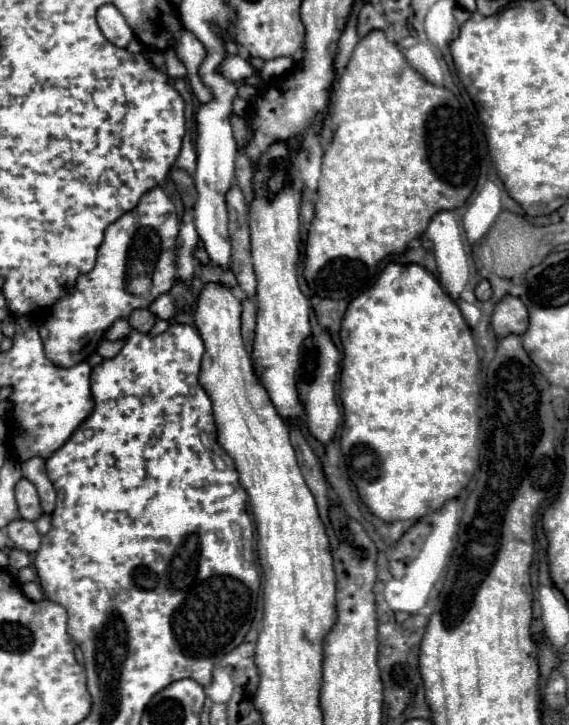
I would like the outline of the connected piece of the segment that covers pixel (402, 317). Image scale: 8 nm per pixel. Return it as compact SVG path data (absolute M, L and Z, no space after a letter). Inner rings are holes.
M389 263L371 289L353 299L340 329L343 356L338 396L345 413L341 449L361 501L379 519L417 521L457 497L479 465L479 355L457 303L417 263Z

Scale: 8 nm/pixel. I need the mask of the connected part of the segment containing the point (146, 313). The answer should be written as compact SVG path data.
M135 309L129 315L129 325L143 333L149 333L149 329L155 325L155 321L157 321L157 317L149 309Z

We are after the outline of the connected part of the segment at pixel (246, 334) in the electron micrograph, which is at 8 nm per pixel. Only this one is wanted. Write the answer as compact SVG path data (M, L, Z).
M241 299L243 313L241 313L241 335L245 341L245 349L251 351L253 337L255 337L255 299Z

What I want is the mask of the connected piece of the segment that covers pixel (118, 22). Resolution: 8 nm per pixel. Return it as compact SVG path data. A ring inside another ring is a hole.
M111 3L101 5L97 9L97 23L99 23L103 35L117 47L127 47L127 43L133 39L133 31L129 29L125 17Z

